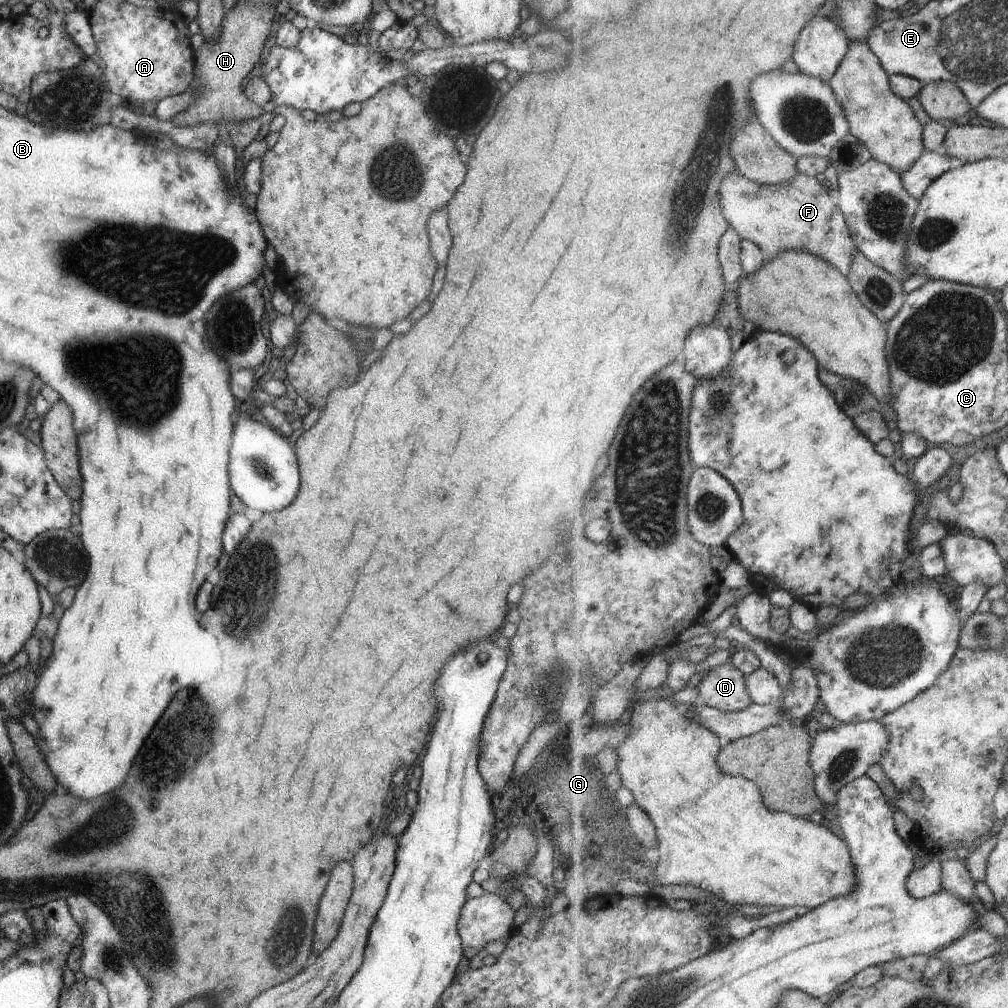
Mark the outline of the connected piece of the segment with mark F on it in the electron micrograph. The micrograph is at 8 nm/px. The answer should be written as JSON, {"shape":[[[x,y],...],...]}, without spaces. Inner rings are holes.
{"shape":[[[740,171],[731,172],[723,180],[723,214],[743,240],[755,242],[767,256],[775,258],[787,250],[805,250],[827,260],[831,266],[849,278],[857,244],[850,227],[839,209],[836,197],[827,190],[822,178],[805,174],[777,186],[751,182]]]}

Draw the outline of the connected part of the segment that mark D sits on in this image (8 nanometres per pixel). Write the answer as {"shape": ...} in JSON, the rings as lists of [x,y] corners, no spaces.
{"shape":[[[732,663],[708,670],[698,681],[699,700],[723,711],[741,711],[754,700],[746,686],[746,676]]]}

